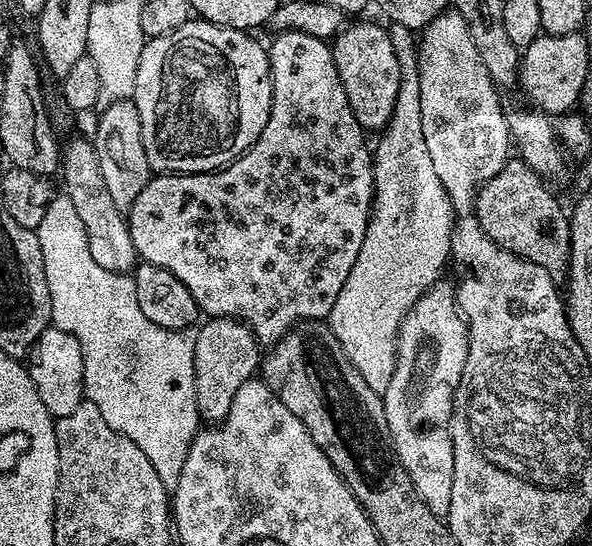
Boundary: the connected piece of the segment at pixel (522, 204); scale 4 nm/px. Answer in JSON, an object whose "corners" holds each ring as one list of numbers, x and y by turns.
{"corners":[[505,167,494,179,490,179,476,194,476,218,494,242,510,251,515,257,538,263,560,283,565,280,570,263,570,243,572,242,572,223,569,214,564,213,560,201,547,189,545,178,540,177,533,169,525,168,524,193,512,198,511,168]]}

